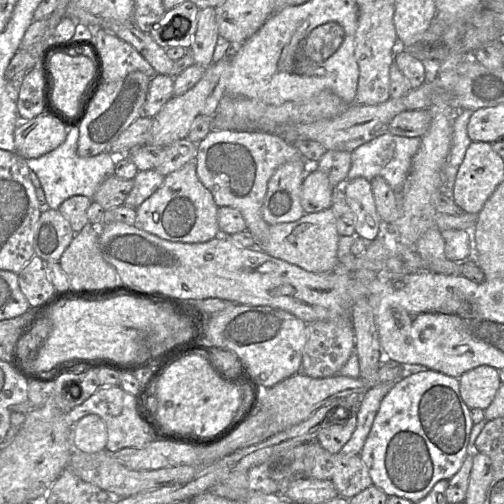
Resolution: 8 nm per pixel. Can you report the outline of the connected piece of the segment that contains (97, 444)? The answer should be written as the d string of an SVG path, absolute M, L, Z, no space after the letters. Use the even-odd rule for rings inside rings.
M96 414L81 418L72 427L72 447L84 453L96 453L105 449L107 428L103 419Z

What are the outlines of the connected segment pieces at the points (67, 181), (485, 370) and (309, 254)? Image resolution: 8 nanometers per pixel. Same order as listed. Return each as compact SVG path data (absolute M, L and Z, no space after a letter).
M70 128L65 141L59 147L39 158L26 159L33 185L35 188L42 187L52 209L59 209L66 199L75 195L92 199L101 183L115 174L116 156L103 152L93 157L80 157L77 154L78 138L79 128Z
M487 365L478 366L459 377L461 397L470 409L488 408L500 385L499 371Z
M332 208L317 213L305 214L295 222L281 223L269 226L269 240L264 245L258 245L266 254L294 264L313 273L326 273L339 265L337 248L339 233Z

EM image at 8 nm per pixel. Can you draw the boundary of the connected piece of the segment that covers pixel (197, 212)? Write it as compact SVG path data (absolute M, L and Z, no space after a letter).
M197 159L165 177L163 185L136 209L136 225L164 240L203 243L221 236L212 193L202 184L196 171Z

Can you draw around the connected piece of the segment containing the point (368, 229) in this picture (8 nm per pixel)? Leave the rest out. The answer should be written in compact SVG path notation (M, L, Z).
M357 177L343 184L346 201L356 217L356 234L365 241L375 240L382 231L382 220L379 217L371 182Z

